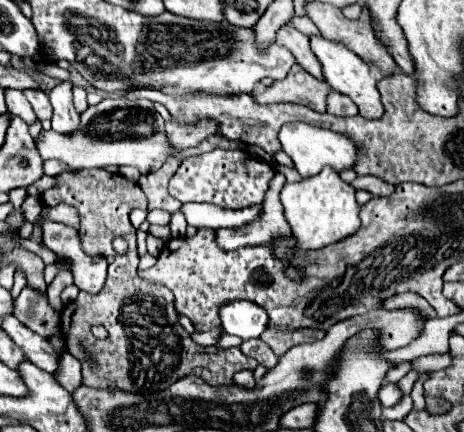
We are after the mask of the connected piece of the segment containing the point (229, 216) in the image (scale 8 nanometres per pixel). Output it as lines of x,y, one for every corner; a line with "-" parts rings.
184,204
180,212
184,212
186,222
196,228
236,228
242,224
250,224
260,216
262,204
254,204
254,208
244,210
226,210
214,204

